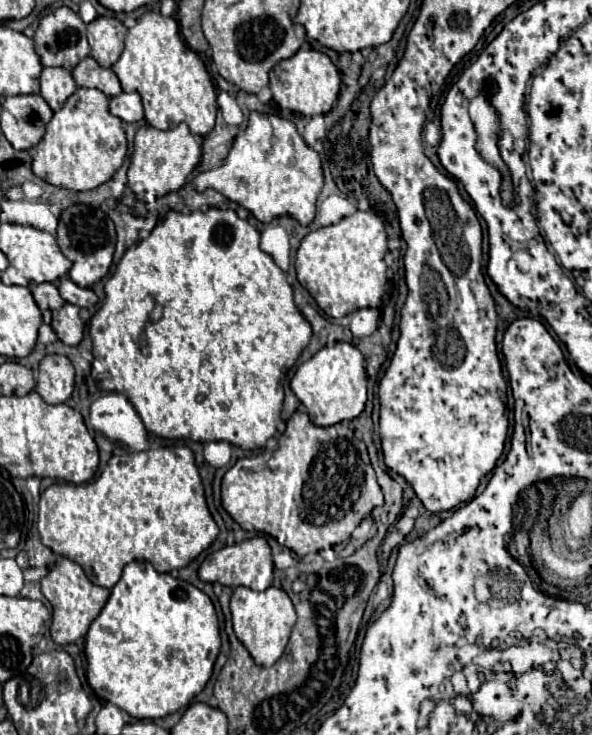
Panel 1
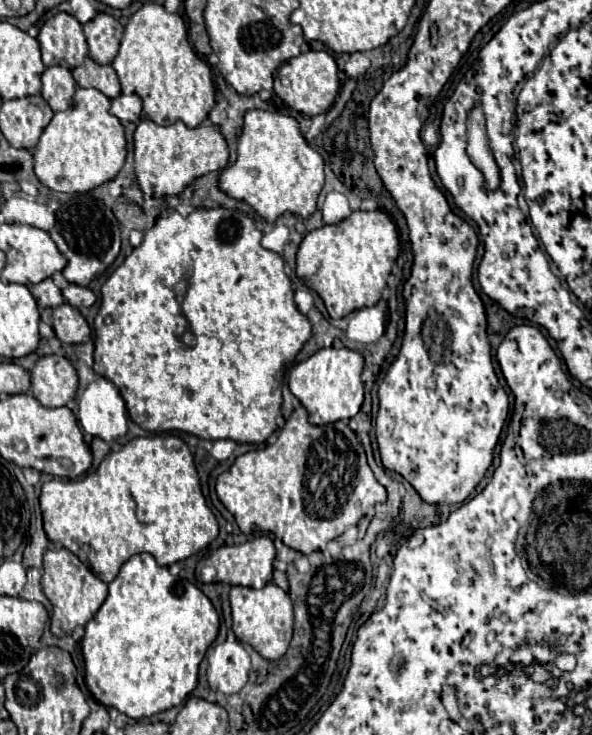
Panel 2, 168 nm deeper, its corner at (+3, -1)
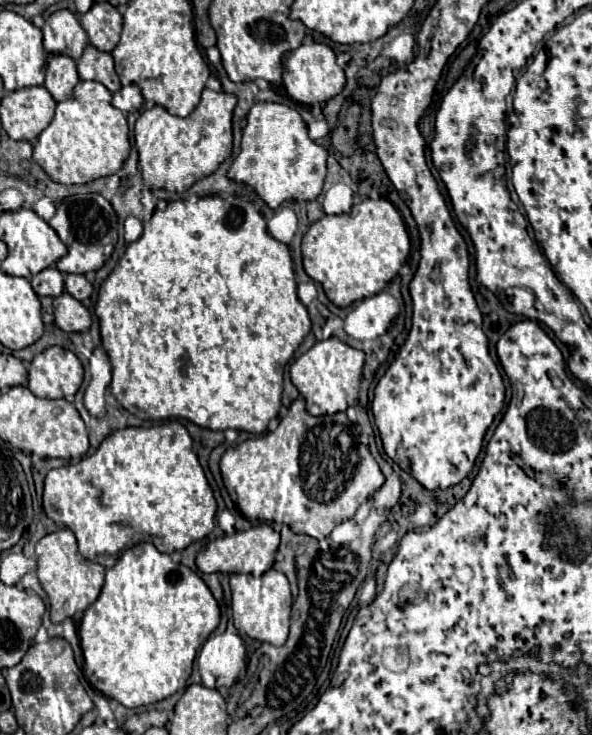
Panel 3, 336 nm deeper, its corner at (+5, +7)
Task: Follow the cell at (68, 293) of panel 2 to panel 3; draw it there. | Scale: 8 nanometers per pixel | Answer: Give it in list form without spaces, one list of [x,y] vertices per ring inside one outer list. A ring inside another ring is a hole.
[[[65,275],[65,291],[69,295],[73,295],[75,299],[83,301],[83,299],[91,297],[93,285],[85,279],[85,275]]]

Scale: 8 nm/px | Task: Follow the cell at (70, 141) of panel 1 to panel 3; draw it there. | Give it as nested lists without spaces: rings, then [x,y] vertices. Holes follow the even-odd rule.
[[[79,81],[67,101],[57,103],[55,117],[33,145],[35,163],[57,183],[89,183],[115,175],[129,157],[125,115],[111,105],[111,91],[97,81]]]

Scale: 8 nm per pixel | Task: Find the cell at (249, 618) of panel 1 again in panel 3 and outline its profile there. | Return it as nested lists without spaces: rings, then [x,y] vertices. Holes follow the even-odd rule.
[[[269,569],[261,577],[253,575],[231,575],[231,593],[233,593],[233,621],[235,629],[241,635],[247,635],[257,641],[265,641],[271,645],[283,645],[289,633],[289,615],[291,615],[291,589],[289,581],[283,573]]]

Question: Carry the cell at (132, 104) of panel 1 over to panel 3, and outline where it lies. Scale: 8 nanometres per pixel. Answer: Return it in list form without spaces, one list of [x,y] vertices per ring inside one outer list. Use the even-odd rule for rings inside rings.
[[[137,85],[121,87],[117,93],[113,93],[113,107],[121,109],[123,113],[139,111],[143,107],[143,95]]]

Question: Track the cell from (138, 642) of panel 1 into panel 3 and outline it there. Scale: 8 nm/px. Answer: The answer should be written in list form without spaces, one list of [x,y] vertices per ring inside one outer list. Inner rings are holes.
[[[139,543],[127,549],[119,561],[107,569],[97,601],[89,605],[81,619],[79,639],[85,657],[83,673],[97,691],[125,707],[157,703],[185,687],[197,651],[217,625],[219,605],[203,579],[189,567],[175,565],[171,557],[157,551],[153,543]]]

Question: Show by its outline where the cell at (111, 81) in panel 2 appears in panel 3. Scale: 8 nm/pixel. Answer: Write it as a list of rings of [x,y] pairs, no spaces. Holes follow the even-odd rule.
[[[89,45],[83,51],[83,57],[77,61],[77,71],[81,79],[99,81],[113,93],[121,89],[121,83],[113,65],[113,55],[107,51],[99,51],[93,45]]]

